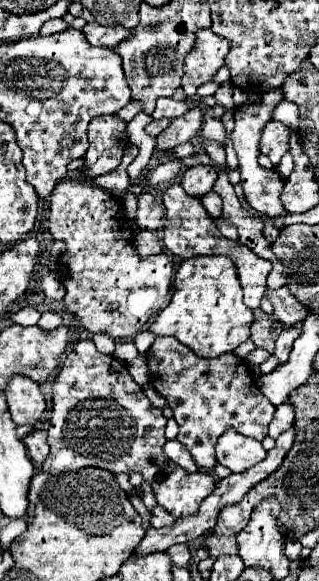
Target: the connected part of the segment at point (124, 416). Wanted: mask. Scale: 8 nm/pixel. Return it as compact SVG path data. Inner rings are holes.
M92 339L80 341L64 359L52 383L52 419L48 429L50 455L42 463L50 475L76 471L80 467L100 467L110 473L142 473L154 489L158 505L170 515L194 515L204 497L216 489L210 473L186 473L162 451L166 443L166 417L152 407L142 387L130 377L128 365L116 357L96 351Z

